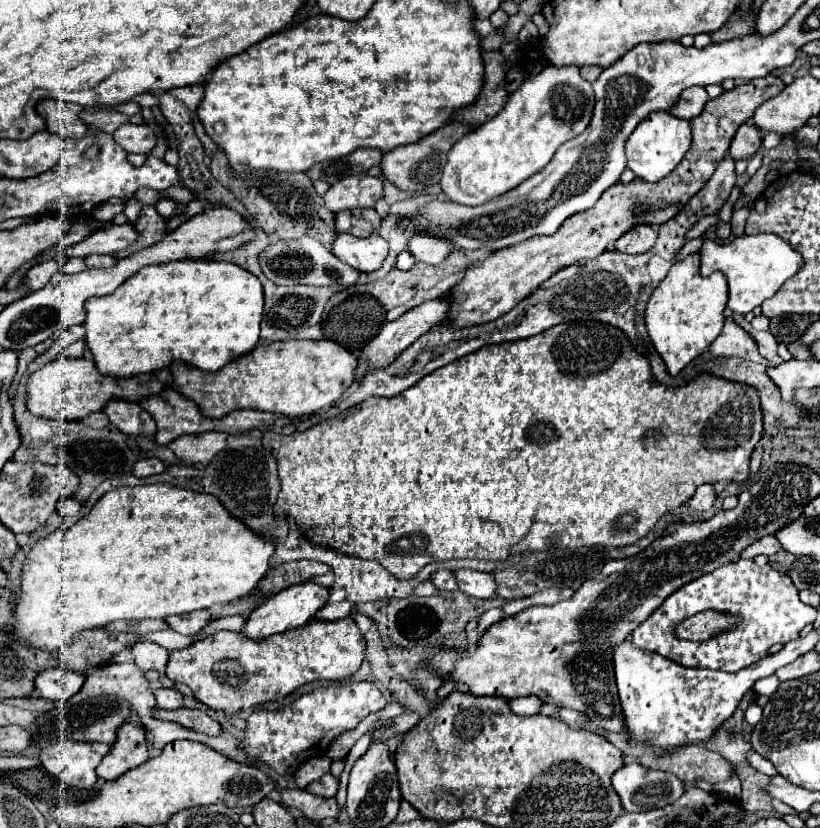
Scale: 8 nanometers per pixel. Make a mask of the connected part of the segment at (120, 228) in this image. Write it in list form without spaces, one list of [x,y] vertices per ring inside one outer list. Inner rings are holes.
[[[124,223],[124,225],[112,225],[110,229],[100,229],[80,241],[78,245],[72,245],[64,249],[68,257],[86,257],[92,253],[120,253],[128,245],[138,241],[136,225]]]

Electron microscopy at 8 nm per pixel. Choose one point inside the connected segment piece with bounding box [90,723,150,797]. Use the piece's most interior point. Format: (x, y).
(129, 750)

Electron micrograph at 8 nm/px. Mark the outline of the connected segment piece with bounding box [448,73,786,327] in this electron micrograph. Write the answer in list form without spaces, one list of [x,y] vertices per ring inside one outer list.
[[[770,73],[762,79],[738,85],[732,91],[724,91],[720,97],[710,99],[704,105],[704,111],[690,121],[690,153],[686,153],[686,161],[682,161],[682,165],[678,165],[678,169],[674,169],[670,177],[662,177],[662,181],[654,181],[654,185],[638,177],[630,183],[616,183],[610,189],[606,189],[606,193],[602,193],[594,207],[574,217],[568,217],[558,229],[558,233],[550,237],[534,237],[510,249],[500,249],[490,259],[474,263],[466,271],[466,277],[450,291],[452,307],[448,323],[466,327],[494,321],[500,315],[508,313],[514,305],[518,305],[518,301],[528,297],[542,281],[550,279],[556,271],[580,259],[596,259],[600,253],[608,249],[610,243],[614,243],[632,227],[640,223],[660,227],[662,223],[672,219],[686,205],[686,201],[690,201],[690,197],[694,197],[694,193],[698,193],[704,187],[704,183],[712,177],[714,169],[728,151],[728,145],[738,127],[746,123],[764,101],[776,97],[784,87],[784,81]]]

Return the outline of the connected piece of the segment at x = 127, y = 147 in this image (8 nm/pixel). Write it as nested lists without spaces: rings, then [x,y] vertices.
[[[126,123],[114,131],[114,141],[126,151],[126,153],[144,153],[148,155],[152,147],[156,145],[156,137],[150,127],[146,125],[132,125]]]

